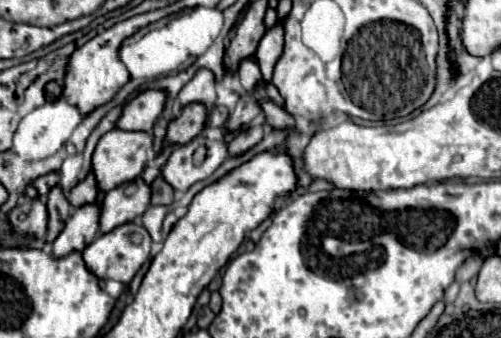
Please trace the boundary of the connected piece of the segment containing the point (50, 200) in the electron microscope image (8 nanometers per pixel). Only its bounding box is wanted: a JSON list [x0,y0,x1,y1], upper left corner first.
[45,186,71,244]

